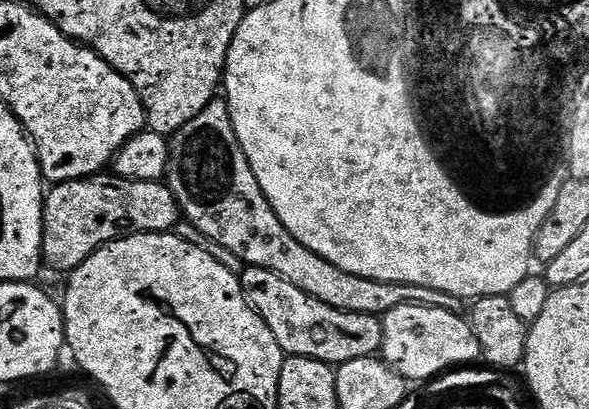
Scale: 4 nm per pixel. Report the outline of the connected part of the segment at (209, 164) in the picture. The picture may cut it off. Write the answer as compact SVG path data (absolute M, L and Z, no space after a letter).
M227 100L212 101L197 117L190 119L190 123L186 123L186 127L182 127L178 132L172 134L168 151L166 184L172 189L177 203L180 205L180 212L186 221L188 217L187 224L191 228L197 229L202 235L206 235L206 239L216 241L222 247L226 247L226 251L234 251L234 255L238 255L238 259L242 259L245 266L274 271L274 275L282 275L282 279L286 279L286 283L294 283L294 287L306 291L314 299L318 299L330 307L341 309L343 313L383 315L399 305L429 305L451 313L461 312L461 298L451 297L442 291L434 291L430 287L382 283L374 279L350 275L346 271L334 267L334 263L322 259L322 255L302 247L302 243L298 243L298 239L294 239L294 235L290 235L290 231L286 231L286 227L282 227L282 223L278 219L278 215L274 215L262 187L258 187L258 179L254 179L254 171L246 159L246 151L242 151L242 147L234 135L234 123L230 117Z

